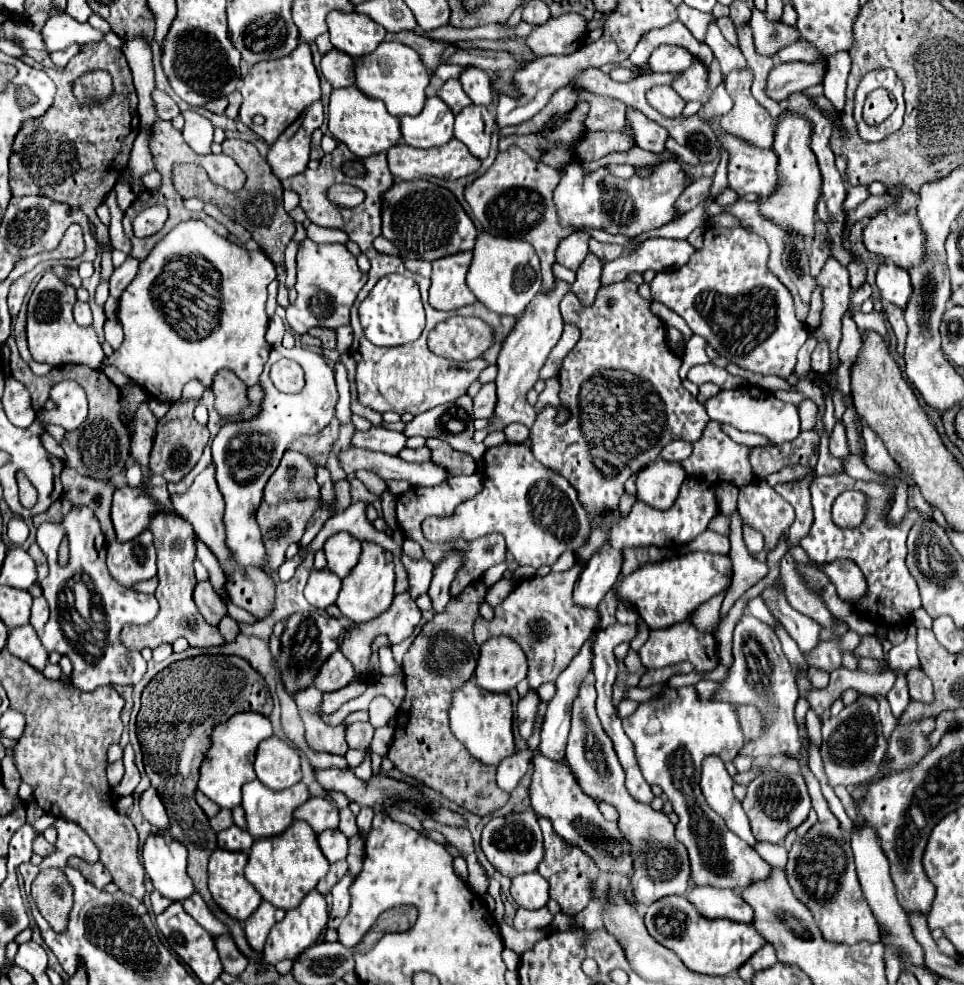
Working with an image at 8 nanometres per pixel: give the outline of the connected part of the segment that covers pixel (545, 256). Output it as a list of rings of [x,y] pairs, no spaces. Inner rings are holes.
[[[510,147],[508,151],[498,153],[494,165],[484,175],[474,179],[464,191],[474,217],[482,223],[486,233],[510,239],[524,239],[536,249],[544,271],[542,287],[554,285],[552,265],[556,263],[556,247],[560,239],[572,233],[572,229],[560,229],[560,223],[556,221],[556,207],[552,203],[552,189],[556,187],[556,181],[558,171],[554,167],[532,159],[526,151],[518,147]]]

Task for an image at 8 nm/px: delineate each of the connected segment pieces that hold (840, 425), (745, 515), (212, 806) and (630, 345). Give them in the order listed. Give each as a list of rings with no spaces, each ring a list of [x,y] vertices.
[[[836,421],[836,425],[834,425],[834,431],[830,435],[830,453],[834,457],[846,457],[846,455],[850,455],[844,421]]]
[[[752,479],[738,493],[738,511],[746,525],[764,536],[764,548],[769,553],[782,533],[788,531],[795,511],[764,479]]]
[[[200,791],[196,793],[196,801],[198,801],[198,805],[202,807],[202,811],[204,811],[208,817],[214,817],[214,815],[220,811],[220,807],[218,807],[214,801],[210,801],[208,797],[204,797]]]
[[[622,281],[602,287],[592,307],[580,305],[580,301],[568,291],[560,303],[560,313],[564,323],[572,323],[580,329],[580,339],[566,355],[558,373],[560,401],[570,409],[572,415],[568,423],[556,425],[556,409],[544,407],[538,413],[534,427],[530,429],[530,437],[534,443],[532,453],[542,465],[556,469],[572,483],[582,505],[588,511],[593,530],[595,521],[600,519],[600,513],[618,507],[618,501],[624,493],[624,483],[632,473],[644,469],[650,461],[654,461],[664,445],[668,445],[672,439],[686,439],[692,443],[698,441],[710,417],[704,405],[700,405],[696,397],[692,397],[682,387],[682,381],[678,377],[682,359],[668,349],[664,323],[650,311],[650,301],[638,295],[636,283]]]

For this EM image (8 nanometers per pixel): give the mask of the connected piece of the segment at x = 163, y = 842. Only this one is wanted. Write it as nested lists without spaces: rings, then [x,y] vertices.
[[[150,833],[142,845],[142,865],[152,879],[154,889],[172,901],[184,901],[192,895],[192,883],[186,875],[186,849],[160,833]]]

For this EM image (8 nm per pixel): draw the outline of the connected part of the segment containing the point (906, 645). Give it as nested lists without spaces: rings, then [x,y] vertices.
[[[914,625],[908,627],[906,641],[888,651],[888,663],[892,665],[892,669],[900,669],[904,673],[912,667],[920,667],[918,655],[916,655],[916,627]]]

